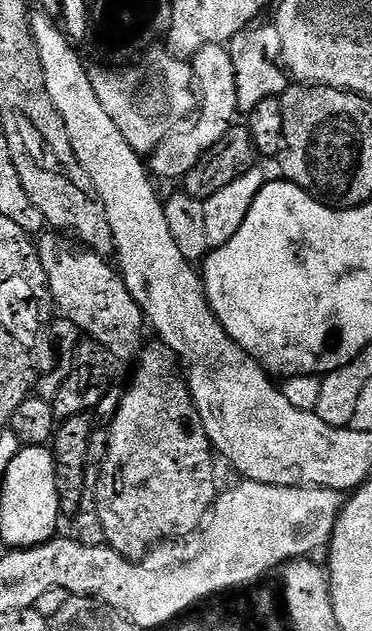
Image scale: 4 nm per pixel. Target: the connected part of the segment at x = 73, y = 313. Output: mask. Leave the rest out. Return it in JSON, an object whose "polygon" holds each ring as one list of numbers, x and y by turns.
{"polygon":[[46,235,39,237,38,251,42,266,46,270,51,299,54,304,56,300,57,306,60,307,59,315,74,322,74,326,80,329,85,337,104,346,120,362,126,362,128,359,131,361,145,343,146,321,144,311,138,306,138,302,134,302,130,290,126,290,123,276,113,265,111,268,109,261,97,252,75,252,59,240,59,235]]}

